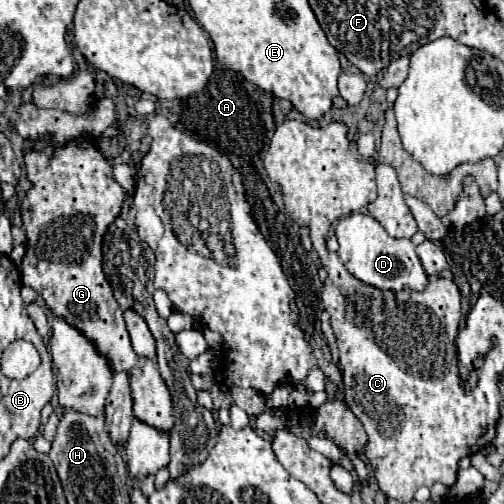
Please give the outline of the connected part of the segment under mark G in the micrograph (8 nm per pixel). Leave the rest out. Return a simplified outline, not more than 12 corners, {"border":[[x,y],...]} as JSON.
{"border":[[97,146],[29,152],[23,284],[129,372],[135,418],[169,390],[133,352],[101,268],[123,188]]}

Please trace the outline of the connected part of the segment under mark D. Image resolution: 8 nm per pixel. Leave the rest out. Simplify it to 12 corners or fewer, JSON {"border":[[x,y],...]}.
{"border":[[369,214],[335,226],[339,258],[379,290],[423,290],[409,238]]}

